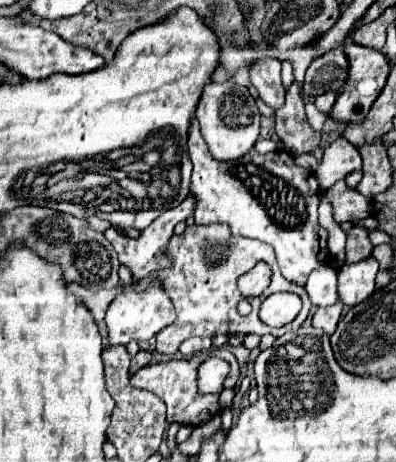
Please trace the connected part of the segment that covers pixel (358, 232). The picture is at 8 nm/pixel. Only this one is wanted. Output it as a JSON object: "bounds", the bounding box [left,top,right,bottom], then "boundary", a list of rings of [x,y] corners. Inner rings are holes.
{"bounds":[347,227,373,257],"boundary":[[[353,227],[349,233],[347,233],[347,257],[359,257],[359,249],[367,249],[367,247],[373,247],[369,243],[369,237],[365,233],[365,229],[361,227]]]}

